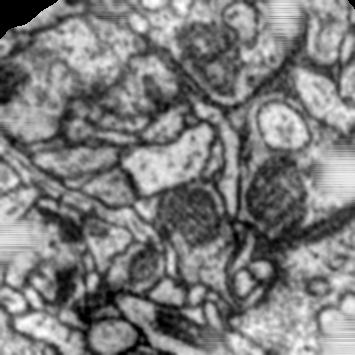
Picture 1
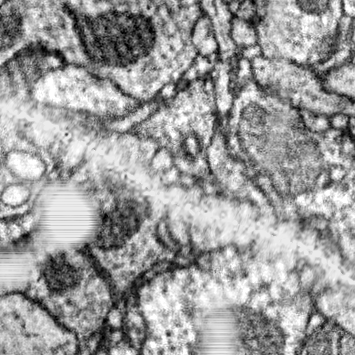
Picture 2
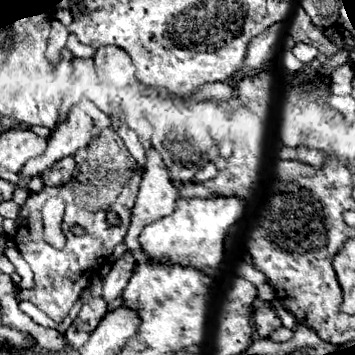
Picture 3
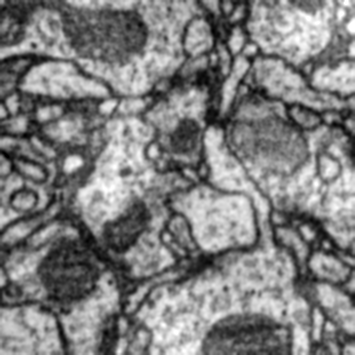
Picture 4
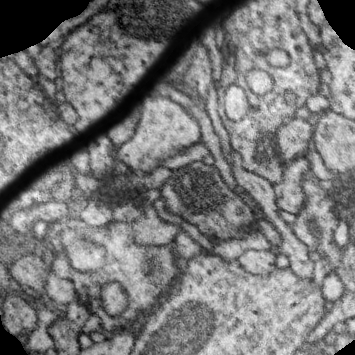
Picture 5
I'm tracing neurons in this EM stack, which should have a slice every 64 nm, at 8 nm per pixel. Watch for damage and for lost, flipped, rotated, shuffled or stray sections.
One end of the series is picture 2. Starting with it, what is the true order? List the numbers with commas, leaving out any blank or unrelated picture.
2, 4, 3, 5, 1

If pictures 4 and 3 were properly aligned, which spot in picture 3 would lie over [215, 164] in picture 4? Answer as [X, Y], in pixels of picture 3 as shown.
[163, 187]

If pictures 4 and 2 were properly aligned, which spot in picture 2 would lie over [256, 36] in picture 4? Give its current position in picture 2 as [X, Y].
[264, 40]

